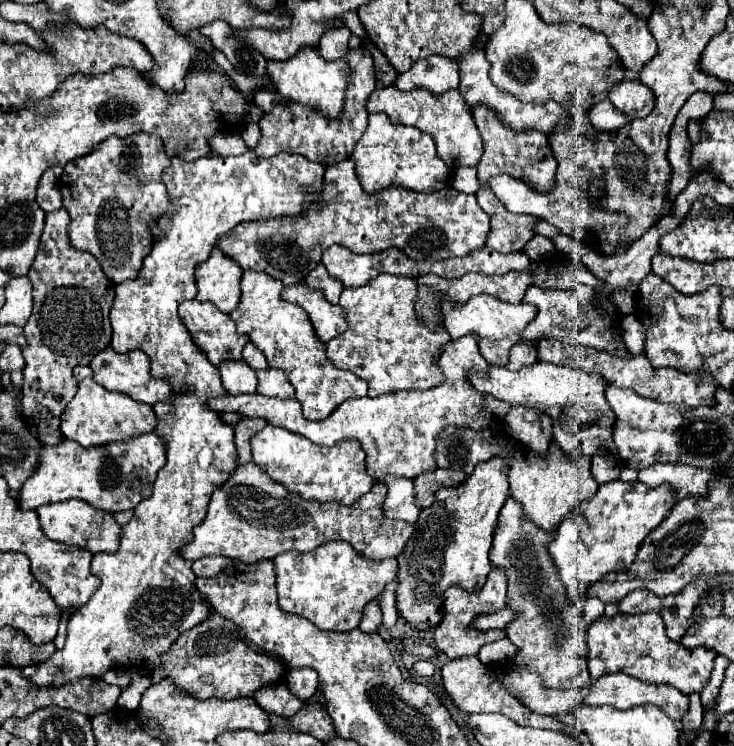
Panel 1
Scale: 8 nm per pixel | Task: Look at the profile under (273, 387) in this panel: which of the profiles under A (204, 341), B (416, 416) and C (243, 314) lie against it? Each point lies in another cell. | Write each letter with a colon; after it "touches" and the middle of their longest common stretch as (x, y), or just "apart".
A: apart
B: touches (274, 396)
C: touches (285, 378)

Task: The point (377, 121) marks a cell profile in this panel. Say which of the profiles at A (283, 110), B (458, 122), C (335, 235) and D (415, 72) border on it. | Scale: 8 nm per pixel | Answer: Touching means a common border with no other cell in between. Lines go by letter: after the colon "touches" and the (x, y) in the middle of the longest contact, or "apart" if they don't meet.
A: touches (361, 136)
B: touches (419, 130)
C: touches (389, 186)
D: apart

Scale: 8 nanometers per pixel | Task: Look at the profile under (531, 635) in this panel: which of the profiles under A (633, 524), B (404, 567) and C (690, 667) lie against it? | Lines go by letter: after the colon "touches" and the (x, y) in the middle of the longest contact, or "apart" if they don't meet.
A: touches (558, 570)
B: touches (489, 550)
C: touches (587, 650)

